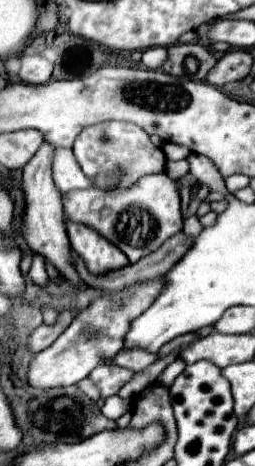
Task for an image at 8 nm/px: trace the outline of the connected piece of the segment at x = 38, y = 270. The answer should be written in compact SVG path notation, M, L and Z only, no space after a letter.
M33 255L29 275L31 275L31 279L38 286L43 286L47 283L48 275L41 255Z

